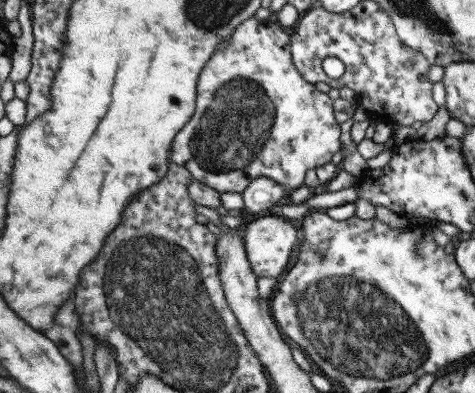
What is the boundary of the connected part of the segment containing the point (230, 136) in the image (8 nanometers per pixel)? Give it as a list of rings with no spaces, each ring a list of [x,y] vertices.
[[[255,16],[244,20],[231,35],[228,47],[216,50],[212,57],[204,64],[197,81],[197,95],[195,113],[186,126],[177,134],[172,143],[171,163],[186,168],[190,175],[208,187],[222,192],[242,193],[246,186],[257,177],[267,177],[276,183],[281,183],[285,190],[295,190],[304,184],[304,175],[308,169],[316,169],[320,165],[331,162],[332,156],[343,148],[340,141],[341,124],[335,119],[333,99],[327,95],[326,88],[307,83],[296,69],[291,58],[291,39],[282,26],[274,18],[256,19]]]

